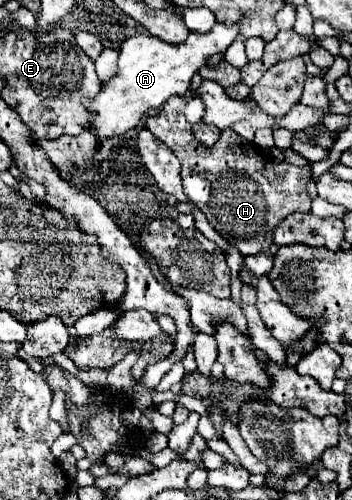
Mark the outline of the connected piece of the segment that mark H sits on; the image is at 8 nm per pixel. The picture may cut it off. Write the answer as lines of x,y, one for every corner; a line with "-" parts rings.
175,96
169,98
169,102
165,102
165,106
161,106
157,116
147,118
147,128
151,128
153,136
159,138
161,142
165,142
173,154
179,158
181,162
181,180
183,180
183,190
189,196
189,200
193,204
199,206
199,210
207,216
209,224
233,246
239,248
239,252
243,256
253,256
261,250
269,250
269,246
273,244
273,228
287,218
293,212
311,212
311,198
305,190
307,180
311,176
309,168
299,168
287,162
271,162
271,158
263,152
257,150
257,146
253,146
251,142
245,142
235,130
221,130
217,142
207,148
201,146
197,142
197,138
193,138
193,128
191,124
185,120
183,110
185,110
187,100
183,96

